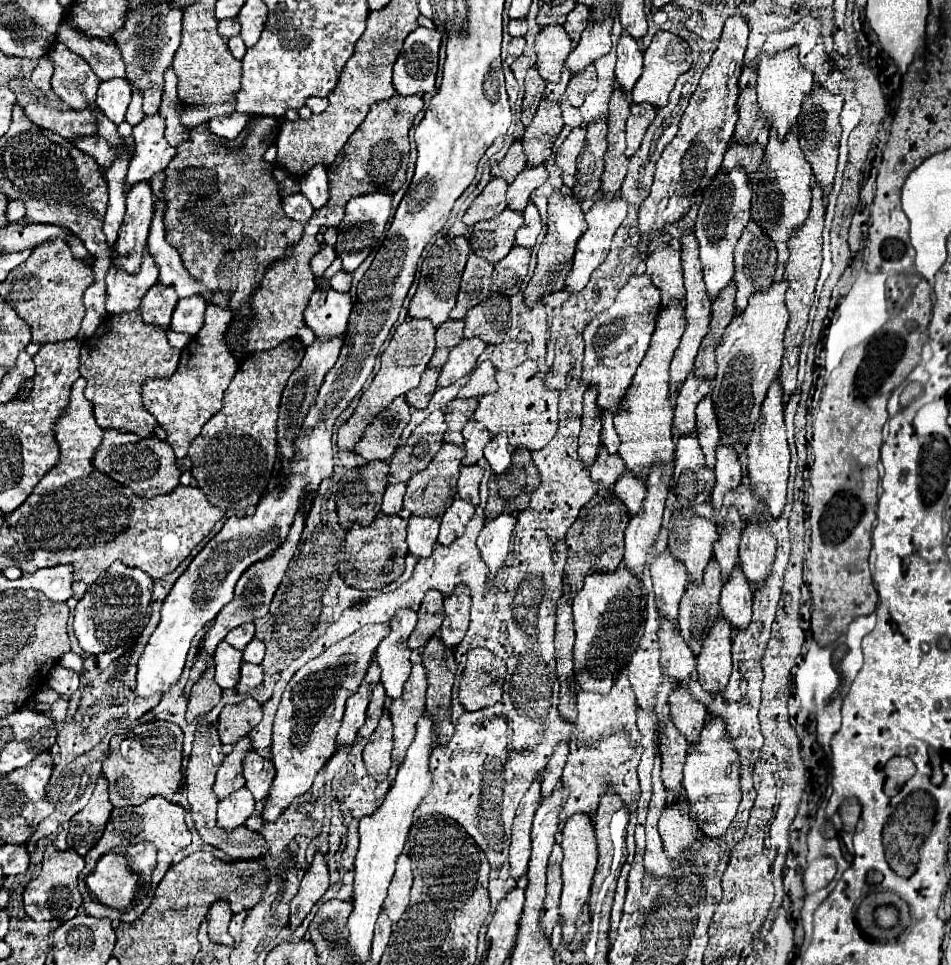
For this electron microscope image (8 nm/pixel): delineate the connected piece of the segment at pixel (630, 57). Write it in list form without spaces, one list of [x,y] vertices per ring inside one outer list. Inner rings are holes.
[[[622,33],[618,39],[618,61],[616,61],[616,81],[622,89],[632,91],[636,79],[642,75],[642,49],[634,37]]]

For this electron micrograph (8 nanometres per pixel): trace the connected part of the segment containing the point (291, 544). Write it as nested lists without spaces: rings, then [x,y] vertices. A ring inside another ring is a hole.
[[[300,503],[300,513],[296,513],[288,537],[286,537],[286,539],[282,541],[282,545],[274,551],[274,555],[268,557],[268,559],[264,559],[264,561],[260,561],[260,563],[256,563],[256,565],[250,565],[248,571],[244,571],[244,575],[242,575],[240,581],[236,583],[234,599],[218,613],[214,625],[210,627],[210,631],[204,635],[204,639],[202,639],[202,643],[200,643],[200,647],[206,649],[208,655],[214,653],[216,645],[228,635],[228,631],[232,631],[234,627],[238,627],[238,625],[242,625],[242,623],[248,623],[248,621],[254,621],[254,619],[258,619],[258,617],[264,617],[264,615],[268,613],[270,601],[272,601],[272,597],[274,597],[274,593],[276,593],[276,589],[278,589],[278,585],[280,585],[280,581],[282,581],[282,577],[284,577],[284,573],[286,573],[286,567],[288,567],[288,563],[290,563],[296,547],[298,547],[298,541],[300,541],[300,537],[302,537],[304,521],[306,521],[306,511],[304,511],[304,503]]]

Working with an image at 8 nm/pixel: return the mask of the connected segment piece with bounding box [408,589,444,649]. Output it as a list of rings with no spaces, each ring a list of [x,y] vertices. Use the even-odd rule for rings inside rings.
[[[430,589],[420,605],[418,611],[418,623],[414,627],[414,631],[408,637],[408,647],[410,649],[420,649],[426,645],[426,641],[440,629],[442,619],[444,619],[444,607],[442,607],[444,595],[440,595],[438,591]]]

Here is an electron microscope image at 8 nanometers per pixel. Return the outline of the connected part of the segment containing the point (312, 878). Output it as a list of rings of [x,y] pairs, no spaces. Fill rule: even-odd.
[[[316,851],[302,883],[300,883],[300,891],[296,893],[296,897],[290,903],[290,927],[296,929],[304,917],[310,913],[312,905],[326,893],[328,889],[328,865],[326,859],[320,851]]]

